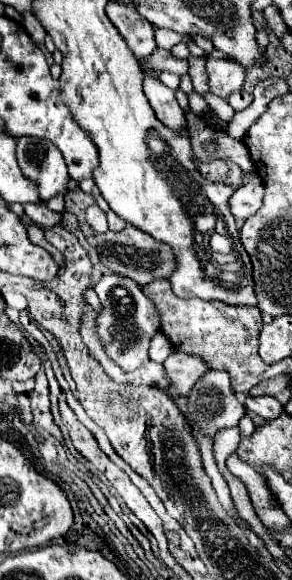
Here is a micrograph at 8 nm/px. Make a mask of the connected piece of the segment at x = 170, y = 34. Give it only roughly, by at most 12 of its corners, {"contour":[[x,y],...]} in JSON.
{"contour":[[156,29],[158,47],[172,49],[180,41],[194,41],[170,29]]}

